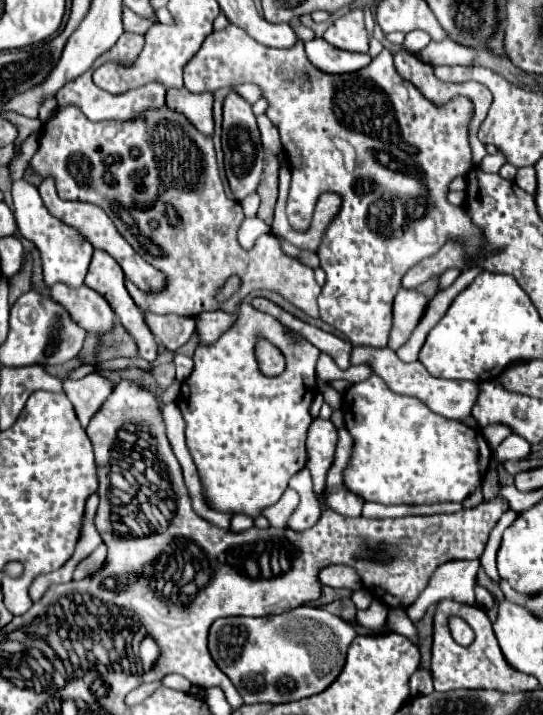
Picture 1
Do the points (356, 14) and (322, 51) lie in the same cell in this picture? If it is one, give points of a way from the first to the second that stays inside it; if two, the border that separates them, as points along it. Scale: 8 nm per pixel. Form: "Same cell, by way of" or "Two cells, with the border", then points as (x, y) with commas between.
Two cells, with the border (323, 38), (325, 39), (325, 41), (327, 41), (327, 43), (333, 45), (334, 48), (343, 51), (350, 51), (353, 53), (368, 53)

